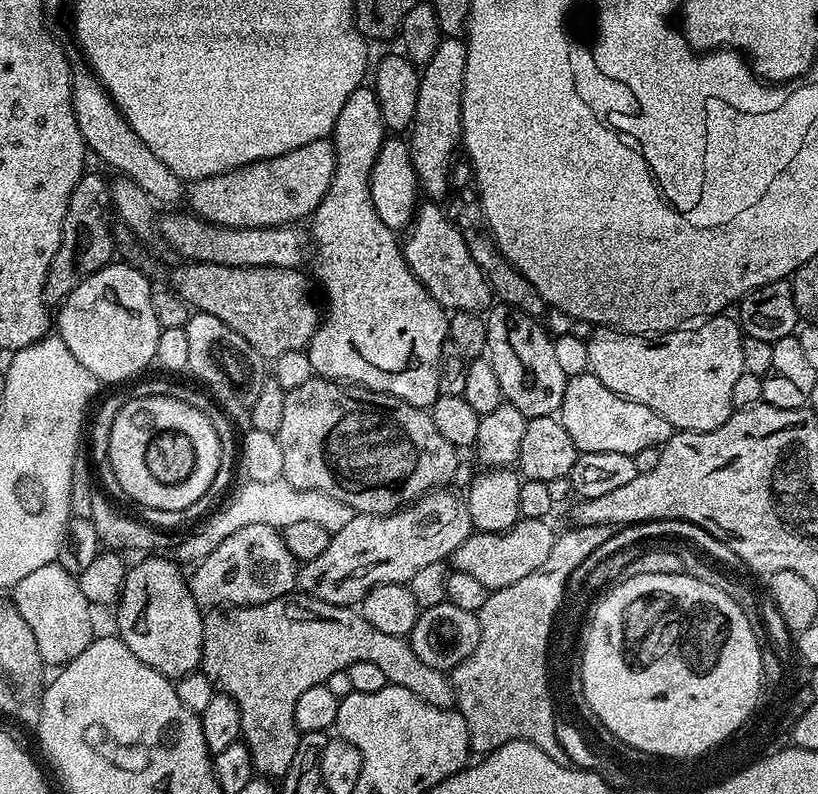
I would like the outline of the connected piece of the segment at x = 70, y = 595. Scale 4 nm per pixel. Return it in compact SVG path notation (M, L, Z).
M47 564L22 578L10 592L11 603L15 604L18 614L26 618L30 631L38 642L38 654L45 665L63 666L78 658L86 646L94 639L92 633L93 605L89 604L86 594L82 594L79 579L60 565Z

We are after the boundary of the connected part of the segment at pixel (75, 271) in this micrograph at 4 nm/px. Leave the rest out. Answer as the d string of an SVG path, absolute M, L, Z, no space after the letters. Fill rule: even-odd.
M85 174L74 186L70 194L70 202L66 206L66 218L62 222L62 238L58 246L58 254L54 254L54 262L50 262L48 273L44 279L44 300L50 306L59 306L65 298L90 274L102 270L113 263L114 232L108 229L104 221L104 207L108 208L109 181L100 176Z

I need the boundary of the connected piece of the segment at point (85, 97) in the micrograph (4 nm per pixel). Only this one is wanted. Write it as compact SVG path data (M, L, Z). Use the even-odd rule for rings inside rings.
M73 67L72 70L72 105L74 106L74 118L78 122L78 130L82 134L87 151L92 152L100 160L105 160L112 167L113 173L129 176L145 191L145 194L157 205L176 206L179 200L186 196L186 184L180 177L134 134L134 130L124 120L116 109L116 103L110 98L110 94L100 85L100 80L87 67Z

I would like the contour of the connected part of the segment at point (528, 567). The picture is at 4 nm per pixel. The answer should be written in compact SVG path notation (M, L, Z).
M519 519L514 527L506 532L477 532L473 531L471 536L458 546L450 557L450 564L457 572L474 574L482 586L489 590L514 586L514 582L526 578L526 574L542 566L546 558L550 558L550 550L554 550L554 542L557 533L552 532L547 519Z

